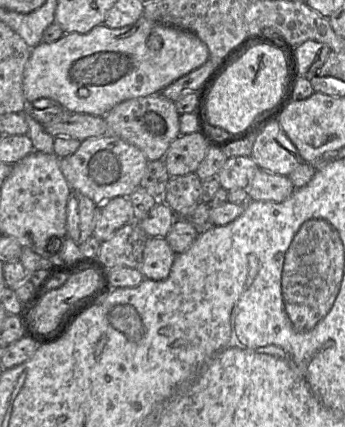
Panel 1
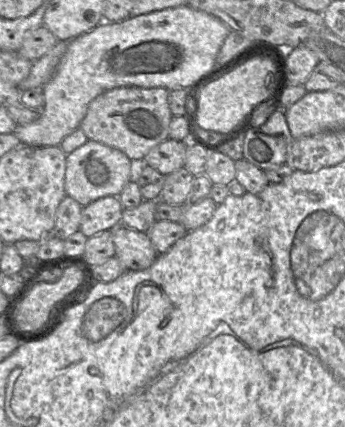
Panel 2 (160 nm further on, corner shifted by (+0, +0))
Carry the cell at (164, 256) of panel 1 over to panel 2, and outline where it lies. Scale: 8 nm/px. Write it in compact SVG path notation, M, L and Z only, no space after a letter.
M124 224L108 230L112 231L115 256L126 269L147 269L158 258L159 253L146 232L128 228Z

